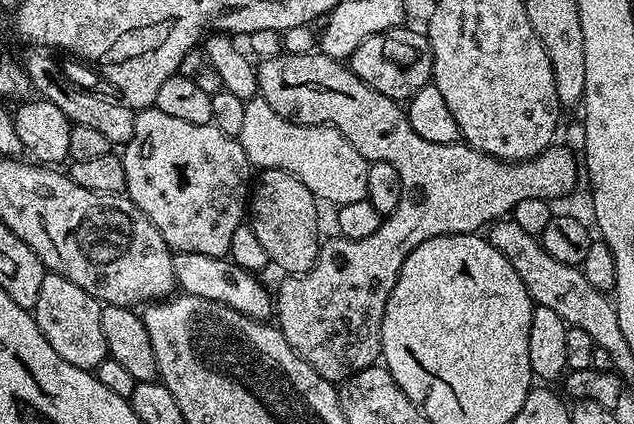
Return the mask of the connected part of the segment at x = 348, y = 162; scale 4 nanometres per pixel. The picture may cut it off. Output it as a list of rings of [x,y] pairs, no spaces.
[[[246,104],[243,131],[239,131],[237,136],[250,166],[258,170],[279,168],[290,172],[313,192],[318,202],[330,201],[333,207],[365,200],[370,162],[359,155],[351,143],[347,143],[338,129],[330,125],[297,125],[272,111],[257,113],[255,106]]]

